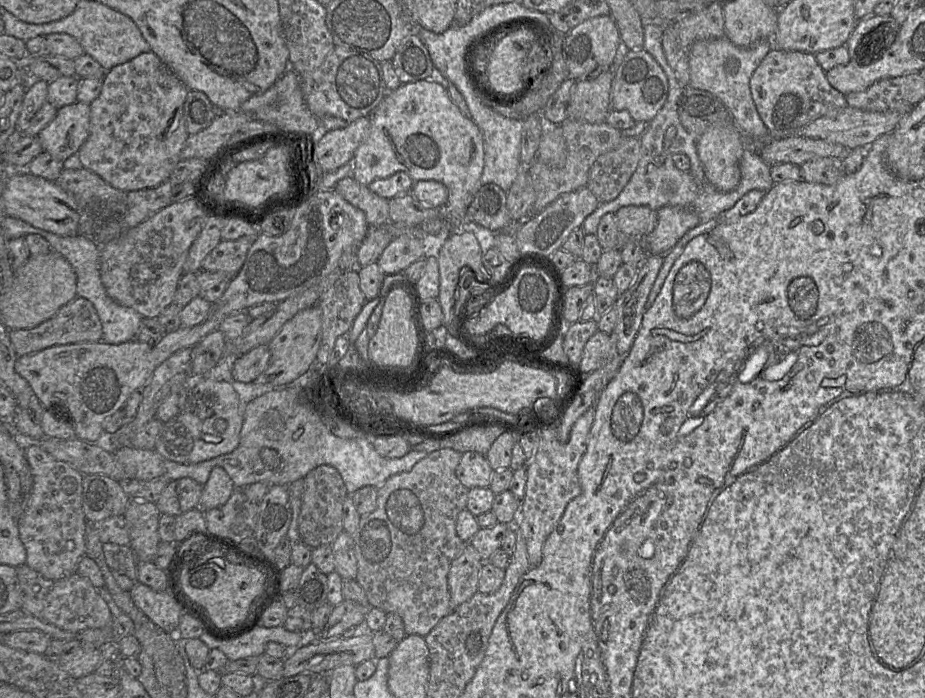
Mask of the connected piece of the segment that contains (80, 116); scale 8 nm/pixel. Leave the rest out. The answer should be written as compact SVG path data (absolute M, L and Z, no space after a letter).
M75 102L57 110L54 118L37 135L43 151L59 161L77 153L89 136L90 104Z

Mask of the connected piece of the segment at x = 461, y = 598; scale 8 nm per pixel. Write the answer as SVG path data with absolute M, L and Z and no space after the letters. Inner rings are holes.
M470 544L451 563L447 582L452 602L452 611L478 592L479 574L484 562Z

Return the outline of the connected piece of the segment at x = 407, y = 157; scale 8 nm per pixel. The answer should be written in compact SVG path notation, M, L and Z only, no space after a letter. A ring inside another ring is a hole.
M432 77L426 78L425 80L401 84L396 90L388 91L381 103L369 116L371 119L369 134L356 149L353 157L353 178L359 183L368 186L371 182L377 179L388 178L396 172L405 172L414 180L414 182L420 180L438 181L444 184L448 189L448 199L446 204L443 207L435 207L441 208L441 217L445 224L450 227L451 233L463 233L466 230L470 230L470 222L466 220L466 211L481 184L481 175L484 168L483 136L472 118L464 116L457 105L450 99L443 84L441 82L433 82Z

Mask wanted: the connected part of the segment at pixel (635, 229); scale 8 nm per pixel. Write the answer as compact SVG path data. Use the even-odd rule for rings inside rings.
M647 206L621 207L615 215L619 229L630 237L647 235L657 224L657 211Z

